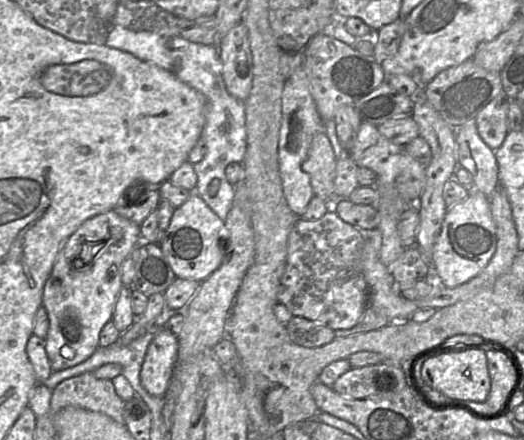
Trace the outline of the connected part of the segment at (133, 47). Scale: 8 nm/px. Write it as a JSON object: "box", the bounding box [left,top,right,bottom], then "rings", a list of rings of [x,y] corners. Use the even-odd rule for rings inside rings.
{"box":[105,26,247,220],"rings":[[[111,26],[105,42],[110,48],[131,53],[135,57],[174,71],[174,62],[181,60],[181,67],[175,74],[192,88],[199,91],[205,98],[205,124],[201,139],[205,141],[207,152],[204,158],[193,164],[197,175],[195,192],[222,219],[226,220],[234,204],[235,186],[226,178],[226,167],[229,163],[242,163],[247,149],[247,133],[245,125],[245,104],[233,97],[226,89],[222,76],[222,61],[219,48],[188,41],[173,34],[160,32],[133,31],[121,26]],[[214,179],[220,180],[220,188],[215,196],[209,194],[209,185]]]}

